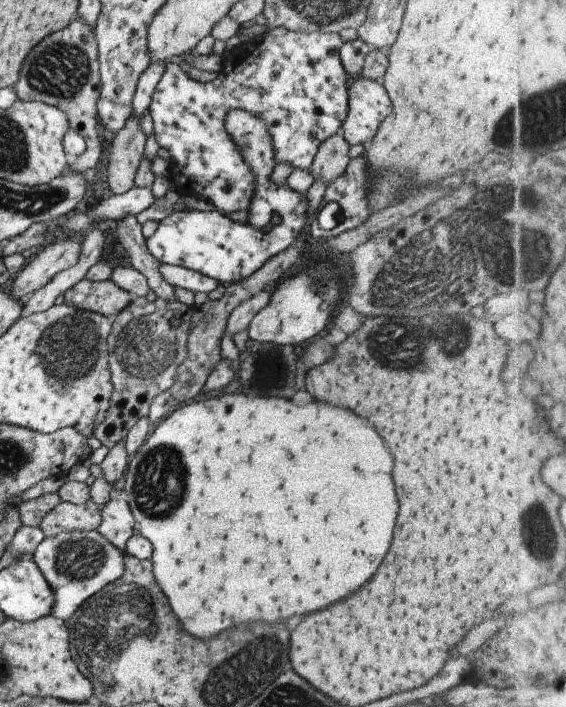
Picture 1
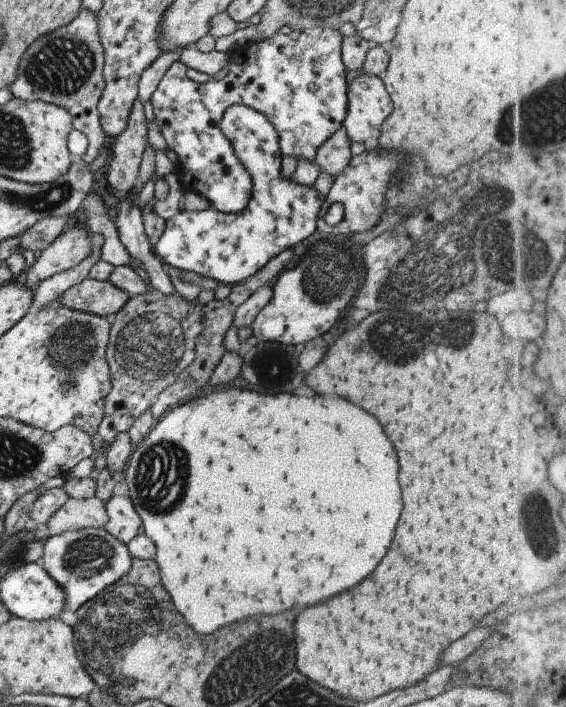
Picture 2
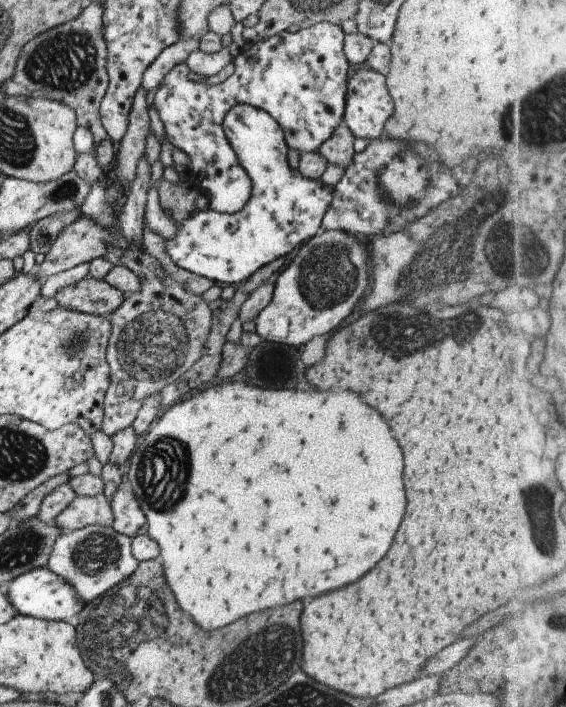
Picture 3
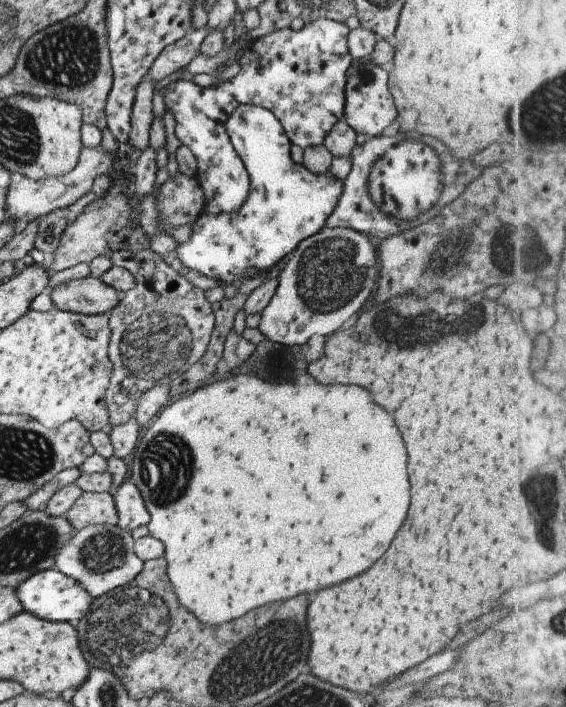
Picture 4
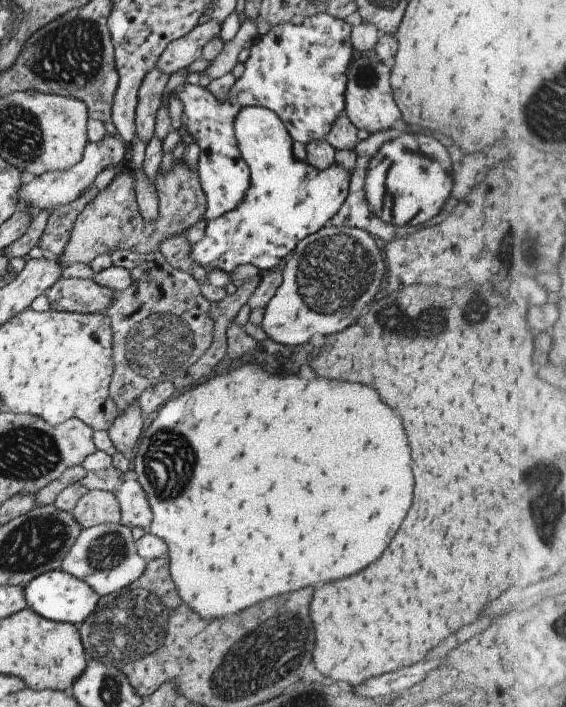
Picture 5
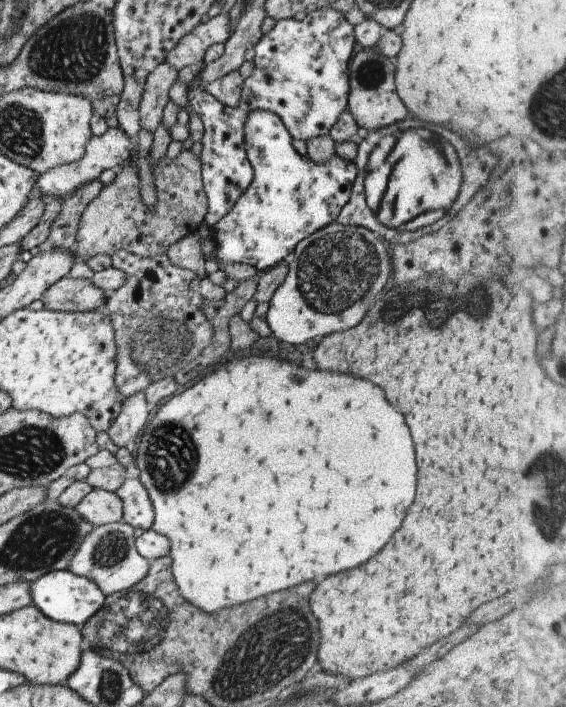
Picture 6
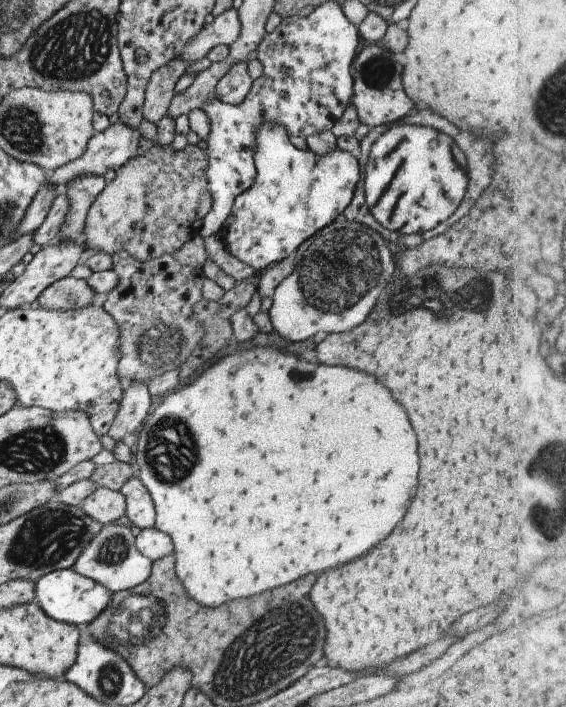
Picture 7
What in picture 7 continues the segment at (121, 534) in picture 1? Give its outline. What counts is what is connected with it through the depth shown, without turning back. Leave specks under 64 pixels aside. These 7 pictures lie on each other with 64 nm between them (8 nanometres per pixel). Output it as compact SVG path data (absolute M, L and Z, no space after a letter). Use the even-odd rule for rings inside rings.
M131 477L119 492L124 496L126 509L122 520L129 520L137 528L146 529L154 526L155 509L151 497L143 483L137 477Z

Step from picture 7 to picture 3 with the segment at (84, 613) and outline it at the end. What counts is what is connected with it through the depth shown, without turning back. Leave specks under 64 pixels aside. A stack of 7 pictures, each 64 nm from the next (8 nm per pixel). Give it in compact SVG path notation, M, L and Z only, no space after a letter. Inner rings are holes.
M46 566L34 568L17 578L11 579L3 588L11 606L17 613L27 615L44 621L72 622L77 619L78 614L84 607L83 602L74 588L57 574L51 572Z

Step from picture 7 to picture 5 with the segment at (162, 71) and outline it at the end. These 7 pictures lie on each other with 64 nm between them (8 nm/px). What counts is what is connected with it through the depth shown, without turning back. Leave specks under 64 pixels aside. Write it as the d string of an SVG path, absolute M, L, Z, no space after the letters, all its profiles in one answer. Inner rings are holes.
M153 67L142 78L137 93L137 104L134 110L135 139L148 140L154 135L154 124L157 109L161 104L161 92L167 84L168 74Z

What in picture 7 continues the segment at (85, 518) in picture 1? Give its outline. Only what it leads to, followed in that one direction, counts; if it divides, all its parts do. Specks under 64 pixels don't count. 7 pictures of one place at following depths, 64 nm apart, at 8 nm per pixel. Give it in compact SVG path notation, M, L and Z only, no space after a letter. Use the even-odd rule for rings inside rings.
M96 487L83 500L80 507L87 516L102 525L122 522L122 516L126 509L124 496L119 491L112 491L105 487Z

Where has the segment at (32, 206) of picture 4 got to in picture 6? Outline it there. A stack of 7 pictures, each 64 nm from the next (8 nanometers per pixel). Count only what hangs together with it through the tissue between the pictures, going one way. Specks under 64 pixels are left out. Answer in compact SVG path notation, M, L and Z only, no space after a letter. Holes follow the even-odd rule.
M109 127L103 134L99 136L91 135L84 146L84 153L80 159L72 163L61 165L51 170L42 172L36 178L34 191L39 193L46 200L65 199L78 186L84 185L86 182L97 179L99 174L106 168L117 170L121 164L133 158L135 140L127 137L119 127Z

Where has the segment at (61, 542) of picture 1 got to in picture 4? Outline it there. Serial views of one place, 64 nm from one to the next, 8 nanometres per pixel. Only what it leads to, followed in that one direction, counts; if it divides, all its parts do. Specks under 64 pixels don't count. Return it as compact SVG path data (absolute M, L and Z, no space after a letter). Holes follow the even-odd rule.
M87 525L75 531L65 546L54 556L55 570L72 578L81 585L90 597L100 597L102 594L111 593L113 589L123 586L141 572L143 562L134 553L134 540L131 539L130 531L121 530L117 525Z

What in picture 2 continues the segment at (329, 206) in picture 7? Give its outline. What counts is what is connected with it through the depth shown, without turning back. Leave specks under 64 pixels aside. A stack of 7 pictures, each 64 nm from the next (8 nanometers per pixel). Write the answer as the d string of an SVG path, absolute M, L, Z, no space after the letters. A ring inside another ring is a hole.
M231 105L224 110L220 120L220 129L232 146L240 165L251 177L252 189L247 206L237 214L220 213L213 207L202 211L179 210L165 220L165 229L161 237L153 242L155 256L180 271L195 273L206 279L213 279L217 284L232 285L257 272L270 258L280 252L293 249L297 242L315 234L316 218L323 210L324 196L317 194L312 186L303 186L293 178L286 179L280 173L282 156L278 145L277 131L264 114L245 105Z

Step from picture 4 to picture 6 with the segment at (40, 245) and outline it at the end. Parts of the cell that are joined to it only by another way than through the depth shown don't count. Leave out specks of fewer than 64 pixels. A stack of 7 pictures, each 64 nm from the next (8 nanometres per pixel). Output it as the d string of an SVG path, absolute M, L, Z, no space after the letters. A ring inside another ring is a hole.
M93 179L78 186L67 198L62 200L60 213L52 222L46 238L51 249L67 251L73 247L82 212L87 204L99 194L101 187L101 183L97 179Z

